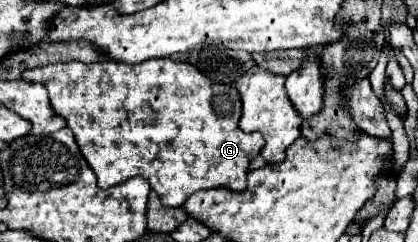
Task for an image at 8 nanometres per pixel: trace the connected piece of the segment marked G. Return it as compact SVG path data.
M161 58L161 60L145 60L141 64L123 64L123 62L93 62L93 64L83 64L83 62L67 62L67 64L47 64L41 68L33 68L33 70L25 70L23 72L23 80L29 82L39 82L47 88L49 98L51 98L51 106L53 110L63 116L67 120L67 126L73 130L75 140L85 156L85 160L89 162L91 170L95 172L97 180L99 180L99 188L111 188L119 182L125 182L133 176L143 176L151 188L157 192L159 200L165 206L183 206L185 200L199 192L199 190L209 190L209 188L229 188L233 192L243 192L247 188L247 172L249 172L249 162L253 156L257 156L265 144L261 134L245 134L239 128L239 118L241 118L241 98L239 92L233 86L227 84L213 84L207 76L203 76L195 66L187 64L187 62L175 62L171 58Z

